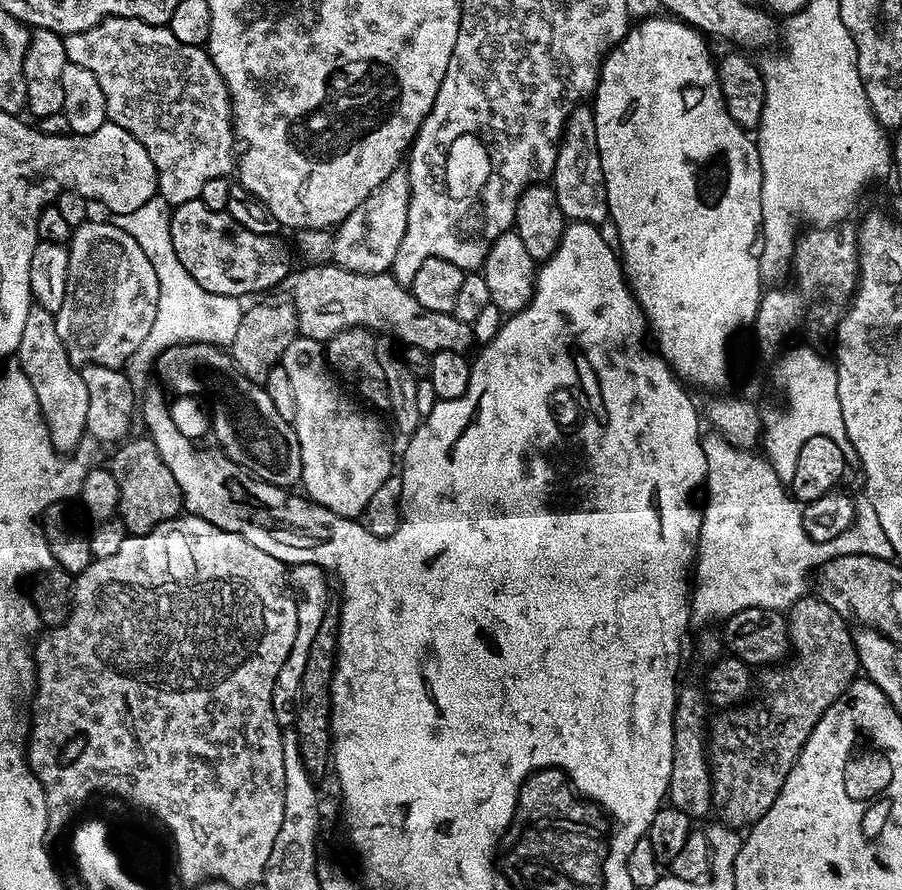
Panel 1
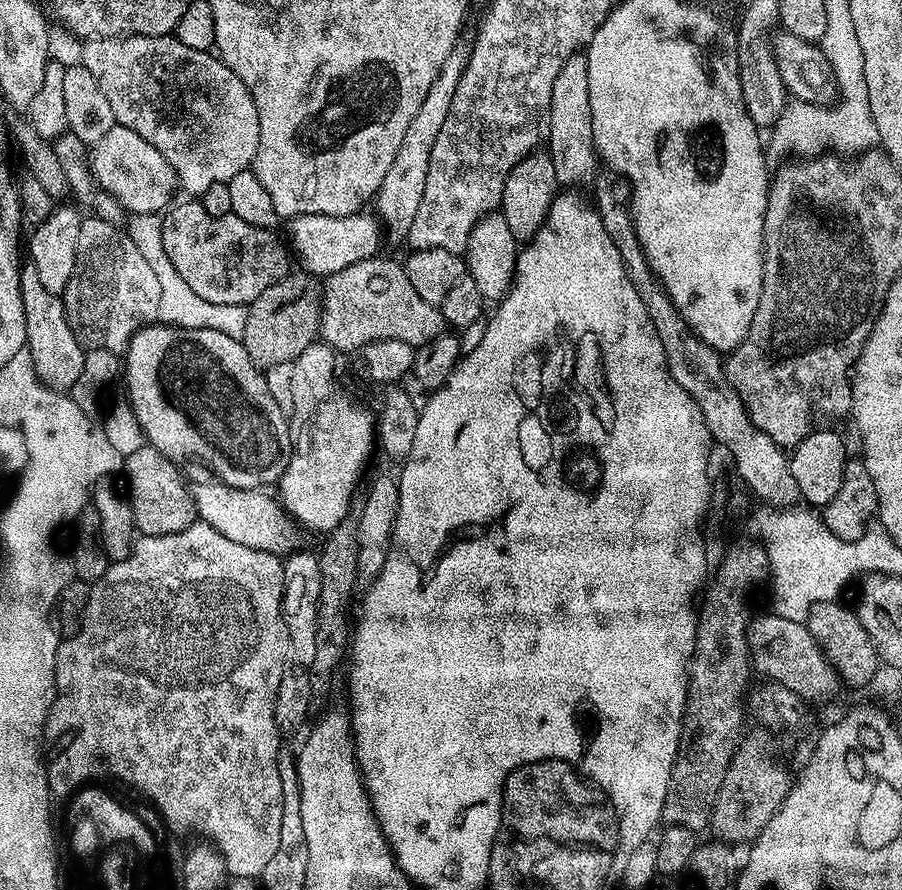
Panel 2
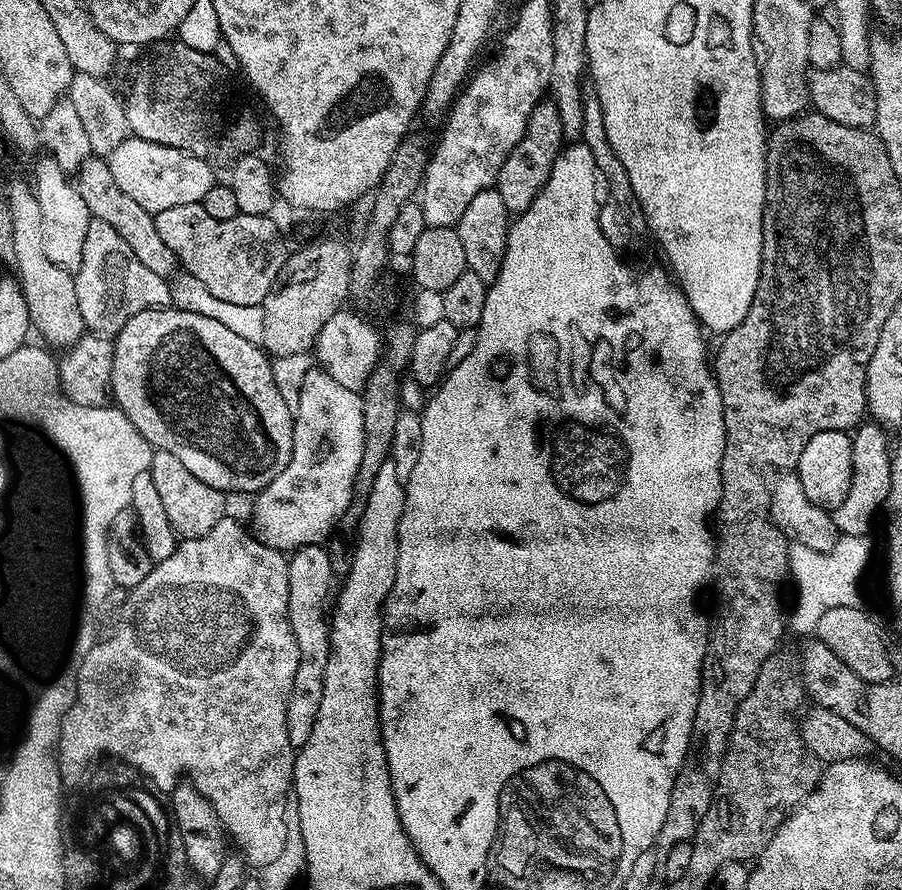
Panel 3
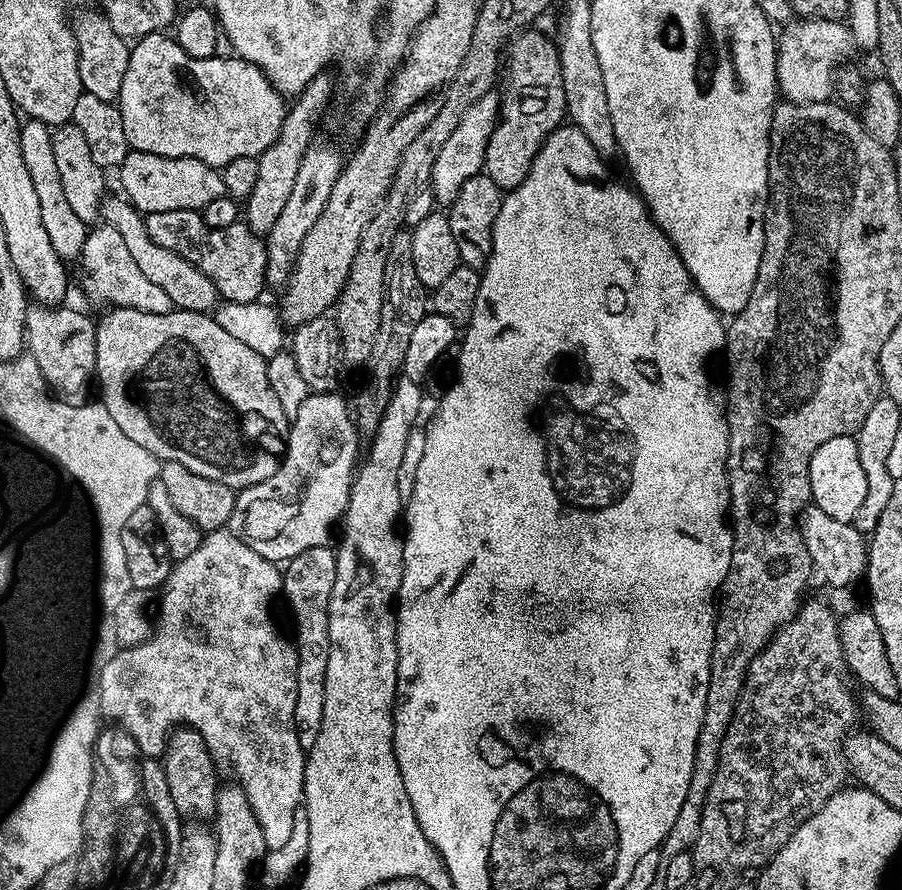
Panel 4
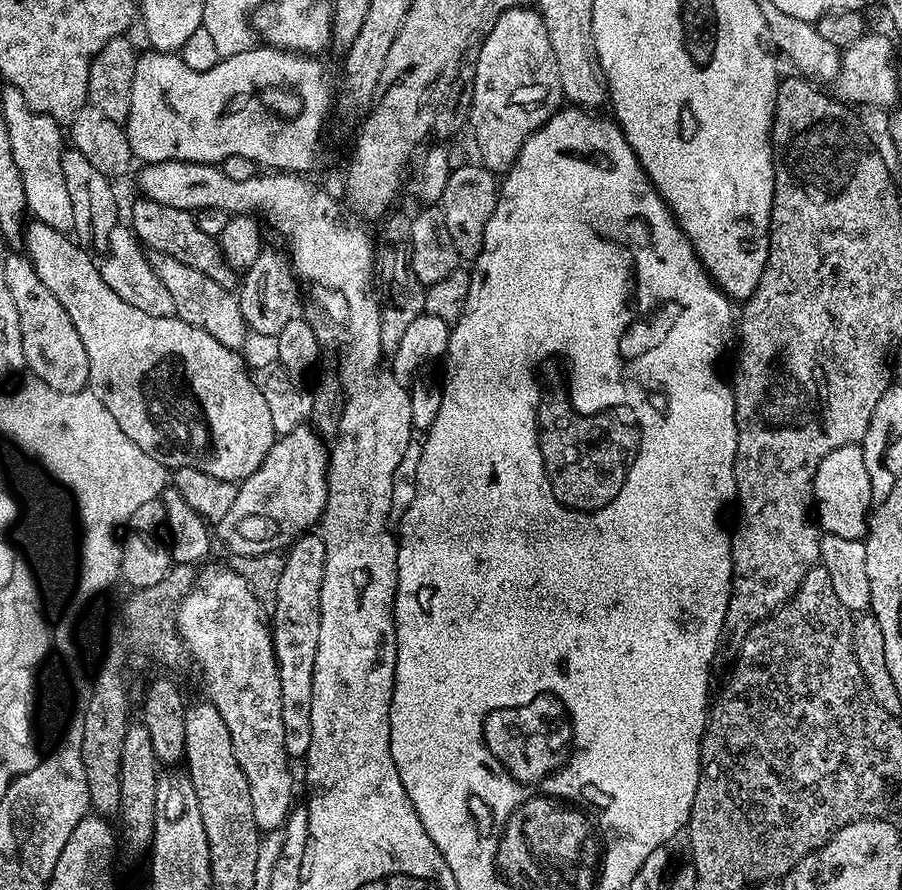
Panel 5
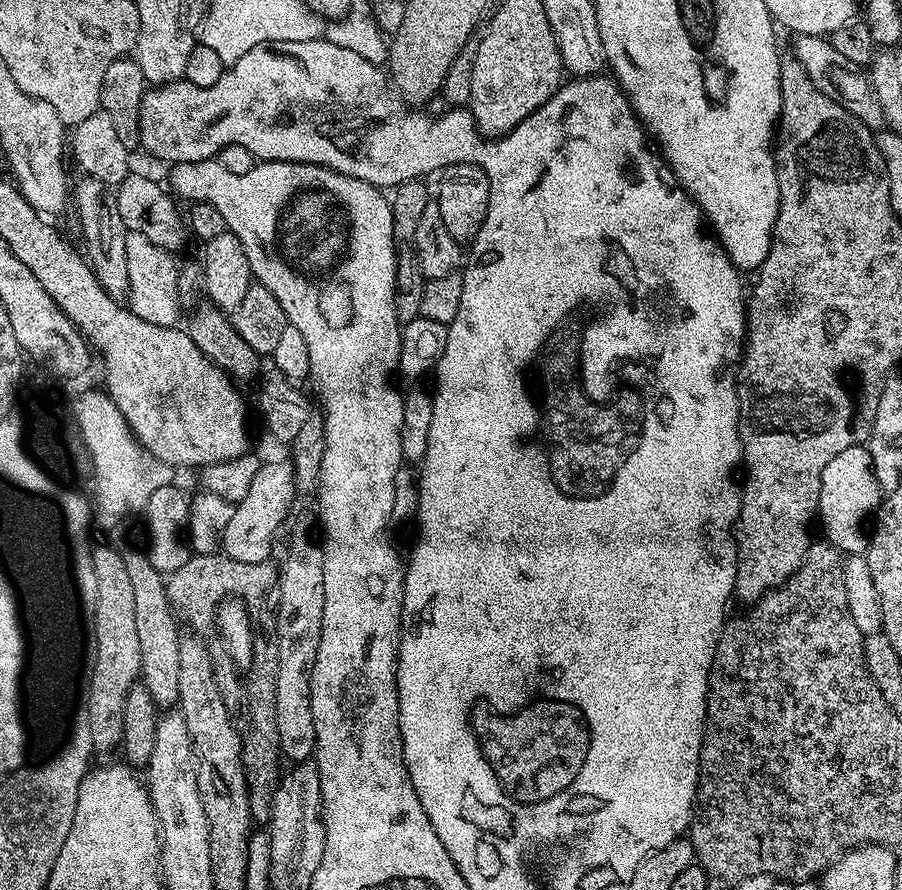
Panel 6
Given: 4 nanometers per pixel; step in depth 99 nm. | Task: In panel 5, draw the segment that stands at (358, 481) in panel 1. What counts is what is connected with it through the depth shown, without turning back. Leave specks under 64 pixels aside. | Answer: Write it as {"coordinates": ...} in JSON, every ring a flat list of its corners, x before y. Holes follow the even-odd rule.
{"coordinates":[[312,426,296,428,290,434,279,437,266,454,262,466,246,477,236,489,234,506,230,506,226,518,218,521,220,536,233,548,236,556,263,557,275,546,276,540,295,541,305,535,312,523,319,521,328,501,328,457,330,448]]}

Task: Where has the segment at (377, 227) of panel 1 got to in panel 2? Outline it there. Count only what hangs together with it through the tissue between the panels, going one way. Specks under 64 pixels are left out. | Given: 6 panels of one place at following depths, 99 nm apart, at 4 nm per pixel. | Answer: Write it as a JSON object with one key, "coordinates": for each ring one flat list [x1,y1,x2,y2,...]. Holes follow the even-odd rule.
{"coordinates":[[458,42,442,64,442,69,438,72,438,77,430,86,429,93,426,94,425,101,422,102,421,109,414,114,414,119,410,122,409,129,406,130,402,143,398,146,398,151,394,156,393,165,386,170,386,176,382,180,382,186,374,197,375,211,383,220,385,229,390,229,391,236,396,240,403,241,408,237,410,225,414,222,414,217,425,196,426,173,429,170,430,151,434,148,434,141,438,138,438,133,442,128,446,117,450,112,450,105,454,100,454,93,461,82,462,72,469,61,470,46,464,42]]}

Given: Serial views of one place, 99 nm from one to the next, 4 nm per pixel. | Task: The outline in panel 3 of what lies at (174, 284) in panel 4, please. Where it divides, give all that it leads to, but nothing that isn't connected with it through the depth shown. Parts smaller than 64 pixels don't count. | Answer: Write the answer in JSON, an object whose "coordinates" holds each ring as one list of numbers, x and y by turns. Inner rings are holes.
{"coordinates":[[89,157,87,162,76,173,75,186,82,197,82,202,90,210,92,218,113,226,119,236,130,246,134,256,148,270,152,270,154,274,165,278,174,274,172,272,178,266,176,259,173,251,159,237,153,213,143,210,142,206,138,205,134,198,122,194,122,190,118,187,118,182,114,181,113,174,110,173,107,159]]}

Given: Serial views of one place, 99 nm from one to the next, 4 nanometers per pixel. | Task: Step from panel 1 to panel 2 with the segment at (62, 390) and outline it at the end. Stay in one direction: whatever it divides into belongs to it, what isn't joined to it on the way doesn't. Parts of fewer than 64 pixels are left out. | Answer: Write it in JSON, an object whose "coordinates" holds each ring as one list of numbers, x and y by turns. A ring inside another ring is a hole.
{"coordinates":[[28,262,20,269,20,293,22,310,26,318,26,351,34,362,38,378,49,388,57,390,71,389,82,374,85,347,80,343,76,329,70,326,66,318,64,301,60,296,50,294,46,286,38,279,38,270]]}

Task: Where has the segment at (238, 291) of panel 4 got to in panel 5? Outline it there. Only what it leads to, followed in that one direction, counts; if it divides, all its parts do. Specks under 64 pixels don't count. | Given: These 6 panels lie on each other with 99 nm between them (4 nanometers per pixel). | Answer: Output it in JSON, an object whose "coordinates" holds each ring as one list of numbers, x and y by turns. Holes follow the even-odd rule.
{"coordinates":[[137,198,132,204,130,227,145,249,176,258,186,266,200,270,202,274,206,274,207,277,221,283,226,288,232,290,237,287,237,269,230,267,224,260,224,255,220,253,217,237,207,236,203,230,198,230,196,217,189,209,175,208,166,206,162,202]]}

